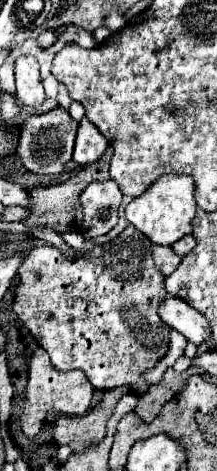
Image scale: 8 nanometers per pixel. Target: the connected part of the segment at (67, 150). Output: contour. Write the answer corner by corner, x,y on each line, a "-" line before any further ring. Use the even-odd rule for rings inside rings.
60,106
46,112
46,114
28,116
26,122
24,122
24,130
20,134
18,156
22,158
24,166
30,172
36,172
36,174
60,174
60,172
64,172
64,164
72,158
76,130
78,130
78,122
68,114
68,110
64,110

